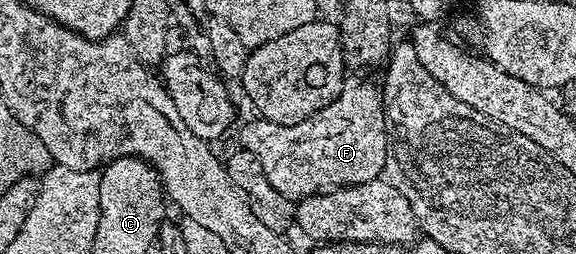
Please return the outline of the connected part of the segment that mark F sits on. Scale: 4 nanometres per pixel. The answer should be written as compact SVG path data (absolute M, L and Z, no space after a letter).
M347 79L338 92L338 97L304 122L280 126L278 123L254 118L241 130L240 142L241 149L252 154L263 167L264 176L271 186L292 202L316 193L334 192L336 189L377 180L385 171L387 152L386 116L381 91L376 84L366 80Z

